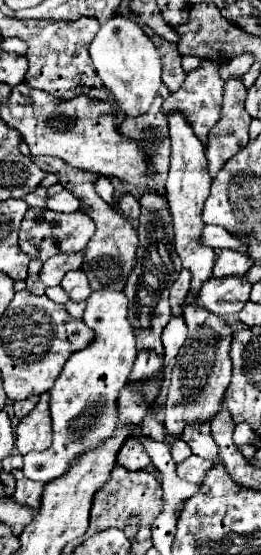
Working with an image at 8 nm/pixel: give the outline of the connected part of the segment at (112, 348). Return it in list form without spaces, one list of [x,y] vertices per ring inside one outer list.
[[[99,289],[89,295],[83,321],[95,331],[95,337],[85,349],[75,351],[69,357],[51,389],[51,419],[55,427],[53,445],[43,453],[31,451],[25,455],[23,473],[29,479],[41,483],[57,479],[67,471],[71,459],[75,459],[79,451],[97,447],[103,439],[107,439],[107,435],[111,435],[111,431],[115,431],[115,423],[119,419],[115,399],[129,381],[137,355],[135,333],[127,321],[127,303],[129,301],[123,291]]]

